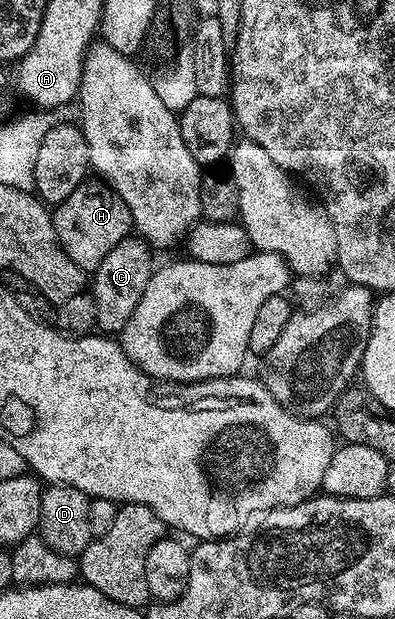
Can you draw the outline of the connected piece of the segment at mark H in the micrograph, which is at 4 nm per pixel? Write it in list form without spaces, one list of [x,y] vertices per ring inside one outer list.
[[[97,178],[84,180],[63,203],[52,209],[51,215],[57,241],[61,243],[65,253],[80,268],[86,270],[97,269],[99,262],[103,262],[103,258],[107,258],[107,254],[111,254],[111,250],[115,250],[115,246],[119,246],[119,242],[126,240],[133,228],[131,210],[127,210],[127,202],[123,202],[123,198],[119,198],[119,194],[114,188],[110,188],[108,184]]]

